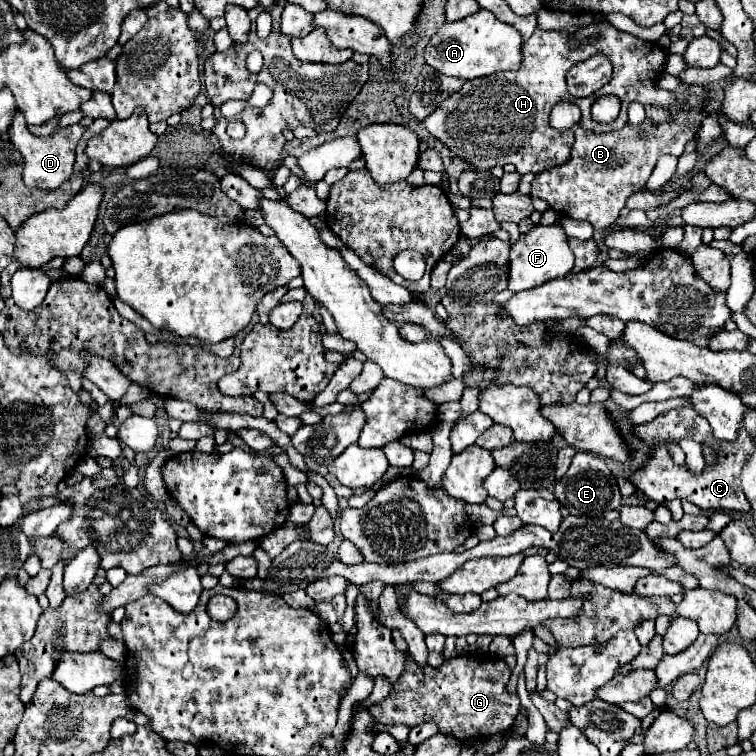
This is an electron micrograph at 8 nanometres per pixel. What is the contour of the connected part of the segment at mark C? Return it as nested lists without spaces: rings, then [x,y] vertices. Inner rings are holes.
[[[672,410],[672,412],[666,412],[664,416],[658,416],[658,420],[654,422],[648,422],[648,424],[642,424],[642,426],[636,426],[636,432],[638,436],[642,438],[648,438],[648,440],[656,440],[658,442],[658,450],[656,454],[650,458],[648,466],[634,472],[630,482],[644,494],[648,496],[650,500],[654,500],[656,504],[664,504],[672,498],[680,498],[680,500],[688,500],[692,504],[696,504],[700,510],[736,510],[736,512],[748,512],[750,510],[750,504],[740,488],[740,470],[742,466],[746,464],[748,456],[752,454],[752,448],[754,448],[754,442],[750,438],[750,434],[744,430],[744,426],[740,428],[738,432],[738,438],[734,442],[726,442],[726,440],[716,440],[712,436],[712,428],[708,424],[708,420],[704,420],[700,416],[700,442],[706,442],[708,446],[716,448],[716,450],[726,450],[726,452],[720,452],[718,456],[718,464],[714,468],[706,466],[704,474],[702,476],[692,476],[686,466],[676,466],[672,462],[672,458],[668,456],[668,450],[666,450],[666,440],[672,440],[674,438],[674,418],[678,414],[678,410]]]

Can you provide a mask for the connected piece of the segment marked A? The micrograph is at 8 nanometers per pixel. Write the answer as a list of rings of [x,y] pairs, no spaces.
[[[480,10],[464,20],[444,24],[424,48],[424,56],[426,64],[444,76],[472,80],[502,70],[518,70],[522,62],[522,38],[516,28],[500,22],[488,10]]]

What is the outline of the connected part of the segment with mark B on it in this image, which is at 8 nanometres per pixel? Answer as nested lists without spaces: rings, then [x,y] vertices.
[[[688,86],[684,106],[660,126],[654,126],[654,122],[646,118],[640,126],[626,122],[624,128],[608,134],[576,128],[576,142],[568,162],[536,174],[530,196],[546,200],[550,208],[562,216],[590,222],[594,230],[608,228],[612,222],[616,222],[620,210],[626,206],[628,196],[644,188],[658,158],[664,154],[682,156],[686,142],[696,138],[696,132],[708,114],[704,96],[704,86]]]

